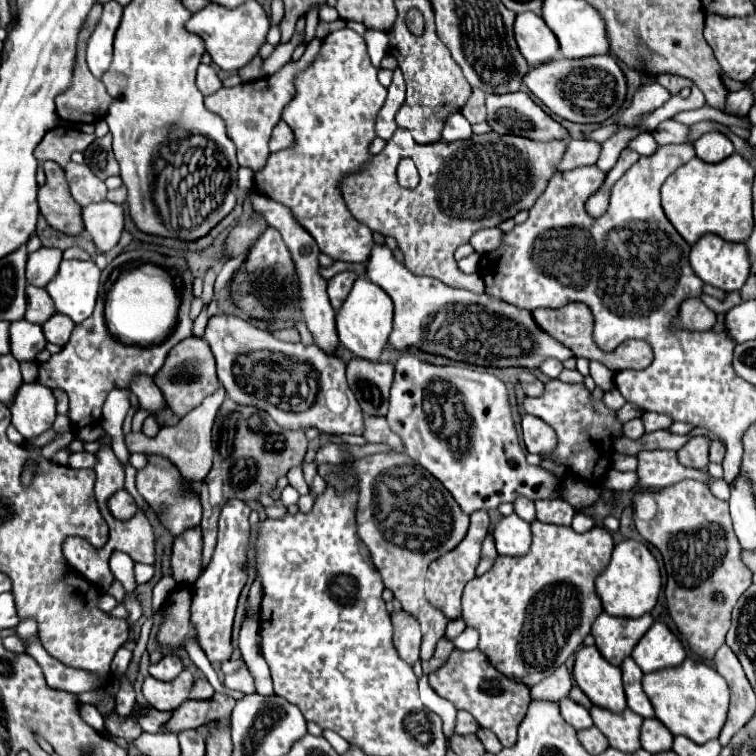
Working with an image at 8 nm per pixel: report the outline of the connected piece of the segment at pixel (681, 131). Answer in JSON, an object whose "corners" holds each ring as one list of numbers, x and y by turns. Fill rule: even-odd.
{"corners":[[663,121,655,131,653,137,657,143,687,143,689,139,689,125,677,121]]}

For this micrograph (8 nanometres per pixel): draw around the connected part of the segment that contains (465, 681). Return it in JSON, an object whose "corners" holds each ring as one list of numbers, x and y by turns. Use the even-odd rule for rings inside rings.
{"corners":[[453,649,449,661,439,671,429,675,429,685,433,687,433,691,439,697,451,701,457,709,469,711,481,727,493,731,499,737,499,741,503,743,503,747,515,745,517,725,521,723,521,719,527,711,527,705,531,701,531,689,525,683,519,683,519,681,509,679,503,673,499,673,489,663,489,659,483,651]]}

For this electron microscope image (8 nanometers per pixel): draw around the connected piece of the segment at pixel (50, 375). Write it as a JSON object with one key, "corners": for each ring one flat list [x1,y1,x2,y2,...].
{"corners":[[181,261,175,263,179,271,179,281,183,283,183,307,179,309,179,323,167,339,167,343,159,343,159,347,123,347,123,343,115,343,105,325,103,315,103,299,99,301,91,319,85,319,75,327,69,343,61,349,61,353,51,355,47,363,39,363,37,367,37,383,49,389,63,389,69,395,69,419,75,427,85,427,101,421,101,409,107,399,107,393,119,387,129,387,131,379,139,375,155,375,163,365,169,349,175,347,185,337,193,335,193,319,189,317,191,301,193,301,193,277,185,269]]}

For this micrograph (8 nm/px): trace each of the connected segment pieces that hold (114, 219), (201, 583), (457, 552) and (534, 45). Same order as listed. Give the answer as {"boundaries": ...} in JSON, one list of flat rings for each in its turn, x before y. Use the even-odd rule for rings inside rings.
{"boundaries":[[[101,201,95,205,87,205,83,213,85,229,91,235,97,249,103,253,111,251,119,243,121,231,125,227,123,207,111,201]],[[231,499,219,517,219,539,215,553,205,567,205,571,199,575,199,579,193,583,193,625,197,627,197,639,201,649,205,651,207,659,211,663,223,663,231,657,231,627,235,617,235,607,241,589,247,583,247,547,251,539,251,527,249,527,249,505,241,499]],[[485,509,471,513,471,525,469,525,465,539,453,551,441,555,439,559,435,559,429,565,427,581,425,581,425,597,433,607,443,611,443,615,447,619,461,617,461,593,463,593,465,583,475,577,475,569,477,569,479,559,481,559,481,545,483,545,483,539,487,535,487,527,489,527,489,513]],[[531,11,517,15,515,39,517,39,517,45,523,53,523,57,527,59,527,63,531,67,553,61,561,53,553,31,547,27,547,23,539,15,535,15]]]}

